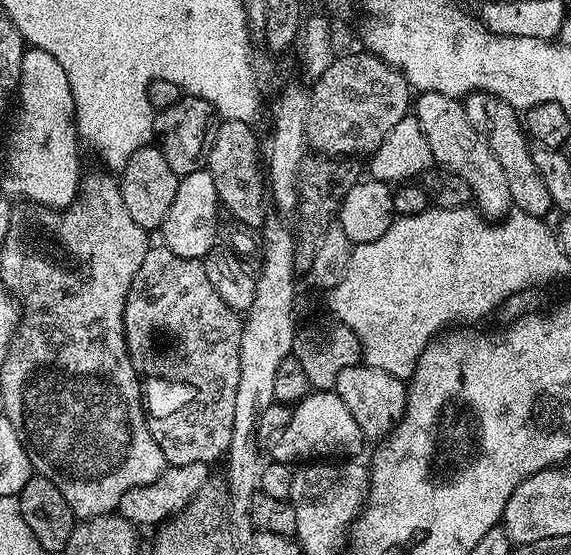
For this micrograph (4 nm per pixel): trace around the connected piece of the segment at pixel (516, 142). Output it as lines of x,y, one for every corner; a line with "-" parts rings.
481,90
467,95
463,99
463,104
466,120
470,120
474,132
488,140
494,156
498,156
498,164
502,164
502,172
506,172
506,184
510,184
513,207
535,218
544,218
547,210
553,209
550,191
542,182
540,170
534,164
530,142
522,129
518,112
513,106
506,104
506,100

